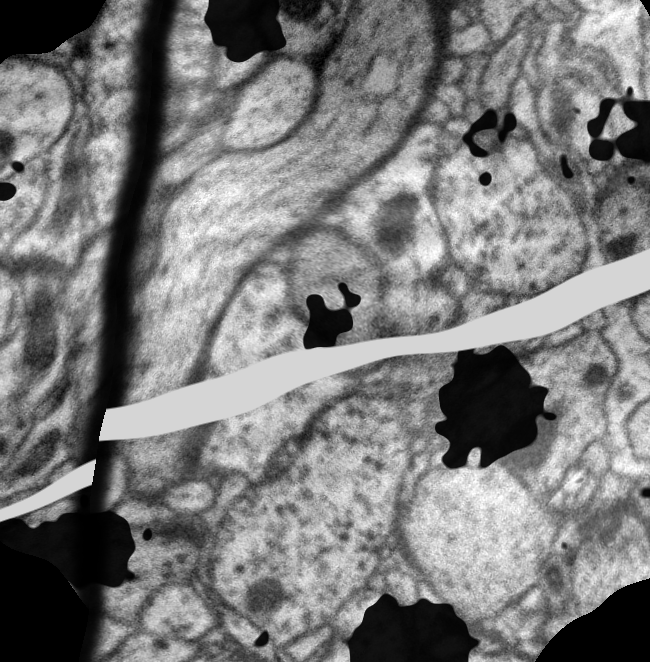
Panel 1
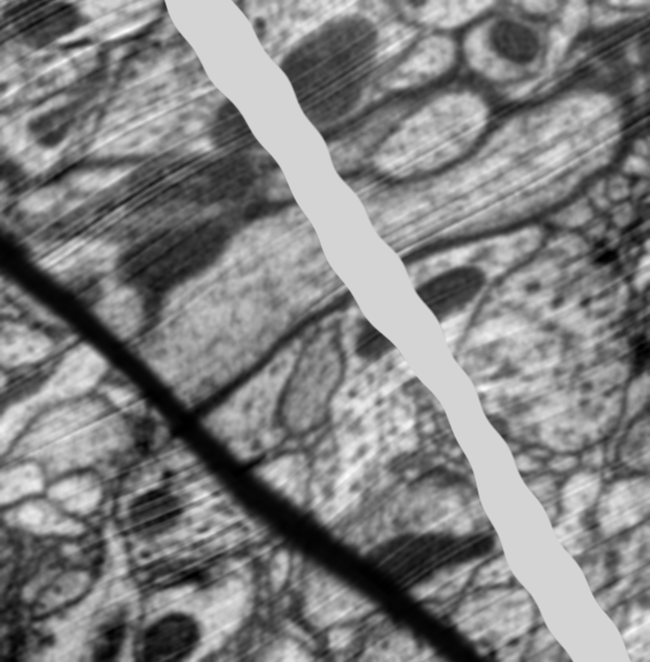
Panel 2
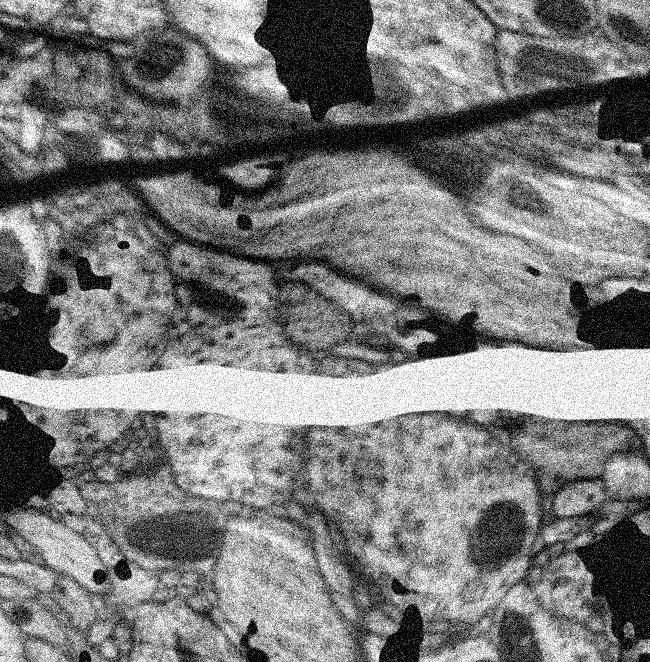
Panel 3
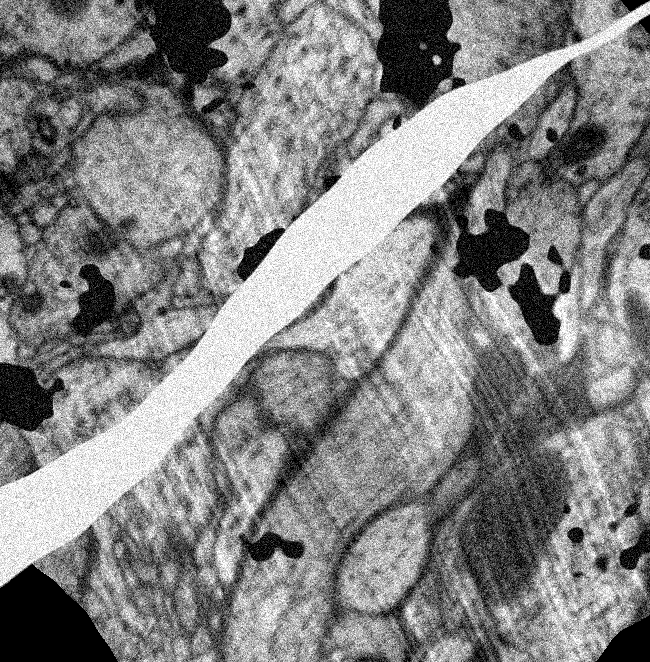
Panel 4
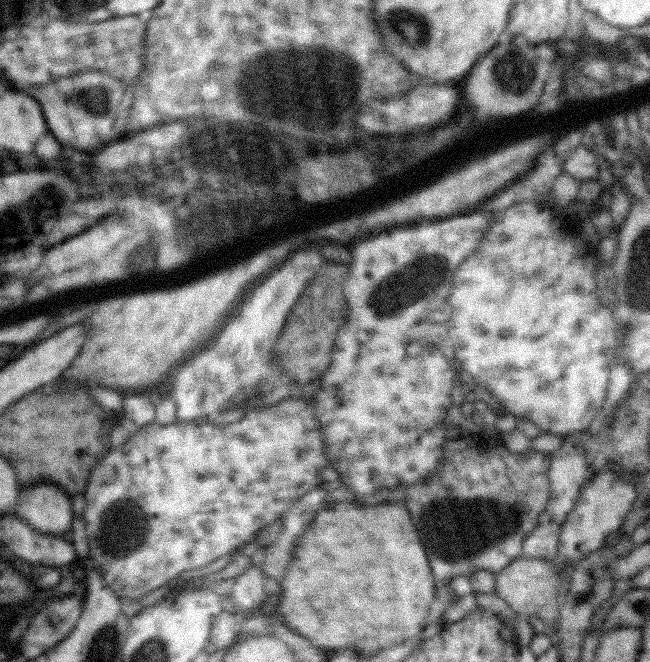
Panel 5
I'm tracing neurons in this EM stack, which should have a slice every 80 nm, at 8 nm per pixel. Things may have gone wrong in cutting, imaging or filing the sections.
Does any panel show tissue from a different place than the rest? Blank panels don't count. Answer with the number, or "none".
none

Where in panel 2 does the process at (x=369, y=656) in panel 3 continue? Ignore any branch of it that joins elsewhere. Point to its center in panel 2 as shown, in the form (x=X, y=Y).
(x=280, y=567)

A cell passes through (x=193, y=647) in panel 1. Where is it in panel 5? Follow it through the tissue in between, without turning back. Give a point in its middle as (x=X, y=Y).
(x=12, y=532)

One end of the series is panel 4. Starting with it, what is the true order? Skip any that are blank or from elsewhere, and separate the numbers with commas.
4, 1, 2, 5, 3

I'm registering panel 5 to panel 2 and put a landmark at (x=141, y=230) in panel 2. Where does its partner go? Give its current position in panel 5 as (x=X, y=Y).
(x=197, y=189)

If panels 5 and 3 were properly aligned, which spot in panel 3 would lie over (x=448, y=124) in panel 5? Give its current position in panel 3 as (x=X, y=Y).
(x=224, y=109)

